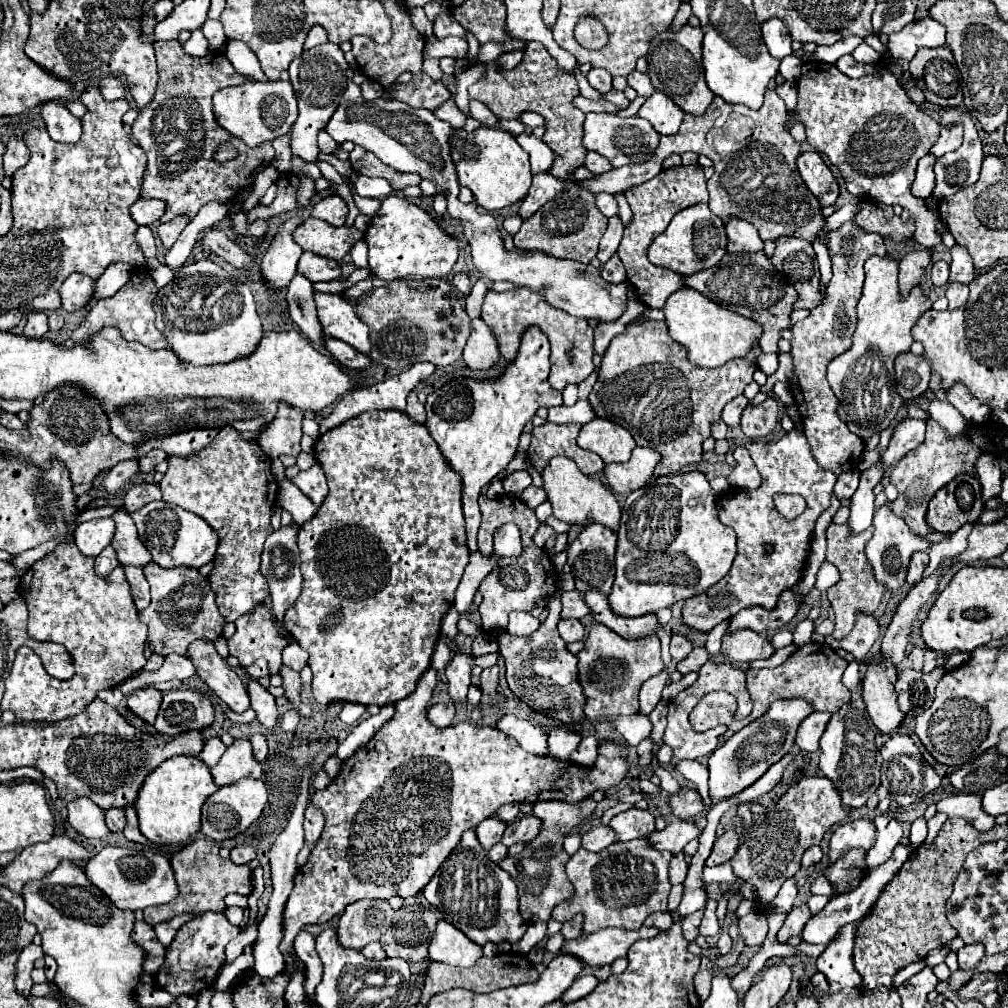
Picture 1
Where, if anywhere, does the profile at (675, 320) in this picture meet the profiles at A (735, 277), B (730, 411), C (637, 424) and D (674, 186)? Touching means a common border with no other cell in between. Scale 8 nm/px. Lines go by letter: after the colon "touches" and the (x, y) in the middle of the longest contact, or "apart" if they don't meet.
A: touches (729, 310)
B: apart
C: touches (687, 351)
D: touches (670, 295)

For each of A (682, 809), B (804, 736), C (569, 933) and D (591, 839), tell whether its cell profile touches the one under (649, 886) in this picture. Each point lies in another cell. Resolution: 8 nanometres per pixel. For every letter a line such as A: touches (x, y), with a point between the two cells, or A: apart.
A: apart
B: apart
C: touches (575, 917)
D: touches (599, 850)

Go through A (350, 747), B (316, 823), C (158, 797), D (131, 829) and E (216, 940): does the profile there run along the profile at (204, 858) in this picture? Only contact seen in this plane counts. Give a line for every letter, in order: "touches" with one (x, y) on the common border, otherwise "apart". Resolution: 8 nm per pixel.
A: apart
B: apart
C: touches (188, 840)
D: apart
E: touches (211, 910)

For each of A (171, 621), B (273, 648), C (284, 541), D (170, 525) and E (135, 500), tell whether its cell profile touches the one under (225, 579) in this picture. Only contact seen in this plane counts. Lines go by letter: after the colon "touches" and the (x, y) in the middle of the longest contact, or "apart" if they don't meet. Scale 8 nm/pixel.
A: touches (215, 599)
B: touches (248, 612)
C: touches (260, 563)
D: touches (202, 518)
E: touches (161, 492)

